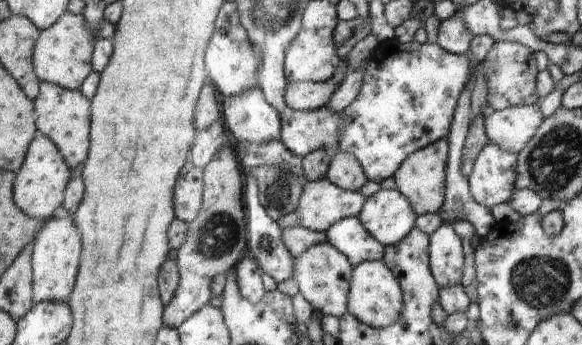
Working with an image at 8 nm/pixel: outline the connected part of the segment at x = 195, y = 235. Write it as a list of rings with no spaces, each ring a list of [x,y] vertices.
[[[227,145],[220,149],[214,159],[203,169],[203,201],[198,217],[190,224],[187,241],[180,247],[176,257],[179,283],[168,305],[168,315],[164,315],[164,323],[177,329],[191,317],[195,311],[202,309],[215,300],[212,297],[211,285],[215,275],[226,273],[232,269],[246,249],[246,217],[242,207],[242,173],[238,159],[230,153]]]

